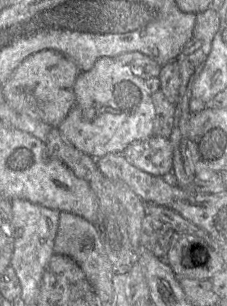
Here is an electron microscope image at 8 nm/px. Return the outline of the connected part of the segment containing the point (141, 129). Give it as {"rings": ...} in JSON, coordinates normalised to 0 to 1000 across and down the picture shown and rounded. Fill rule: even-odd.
{"rings":[[[454,183],[423,199],[405,225],[357,232],[335,258],[326,297],[330,337],[256,418],[273,448],[366,500],[410,516],[533,503],[590,461],[678,441],[683,353],[639,258],[595,245],[577,219],[542,212],[511,186]]]}

